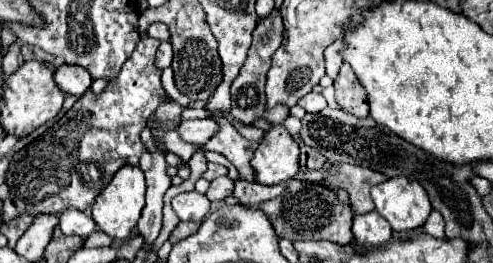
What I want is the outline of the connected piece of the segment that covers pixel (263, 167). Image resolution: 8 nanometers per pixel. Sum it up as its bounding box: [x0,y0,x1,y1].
[250,125,300,185]

